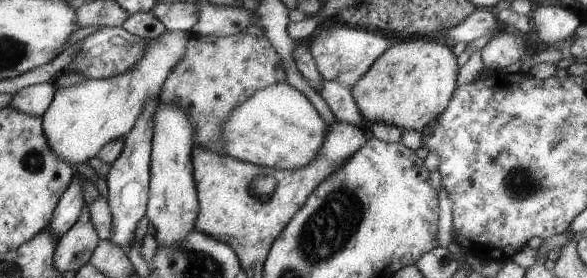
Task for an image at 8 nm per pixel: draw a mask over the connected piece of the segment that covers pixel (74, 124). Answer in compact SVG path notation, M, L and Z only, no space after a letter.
M165 29L156 39L148 40L140 59L126 73L108 79L88 78L78 85L57 88L50 105L40 116L42 131L52 153L72 167L94 157L106 142L125 137L144 105L152 99L158 100L162 83L186 51L188 39L188 32Z

